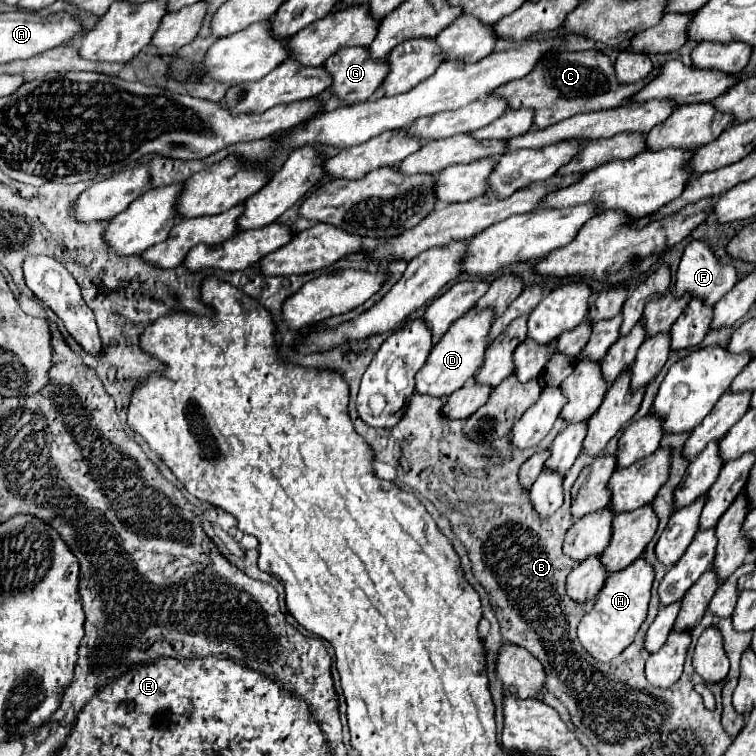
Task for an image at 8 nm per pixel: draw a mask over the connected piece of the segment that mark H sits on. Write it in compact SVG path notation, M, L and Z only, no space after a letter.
M637 559L629 569L623 569L621 573L615 573L613 577L607 577L603 589L597 595L597 601L593 609L581 619L577 627L577 637L583 645L583 649L597 661L613 661L621 651L633 641L637 629L647 617L647 603L651 597L651 583L653 583L653 567Z

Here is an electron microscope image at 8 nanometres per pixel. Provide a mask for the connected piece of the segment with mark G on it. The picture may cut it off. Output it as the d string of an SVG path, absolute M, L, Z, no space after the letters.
M365 47L337 51L323 65L331 75L331 93L347 105L367 101L385 77L385 59L373 61Z

